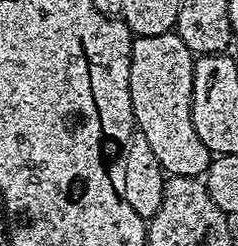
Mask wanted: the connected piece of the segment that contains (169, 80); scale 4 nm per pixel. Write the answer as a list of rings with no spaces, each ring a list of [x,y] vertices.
[[[177,33],[166,35],[154,35],[145,37],[140,35],[131,40],[131,64],[129,65],[129,97],[133,105],[133,117],[138,134],[149,141],[153,148],[153,154],[157,161],[161,161],[164,172],[168,176],[180,175],[181,177],[193,177],[198,179],[206,176],[213,160],[212,153],[205,149],[205,141],[197,137],[197,129],[193,129],[193,113],[191,102],[193,101],[193,69],[196,56],[181,41]]]

